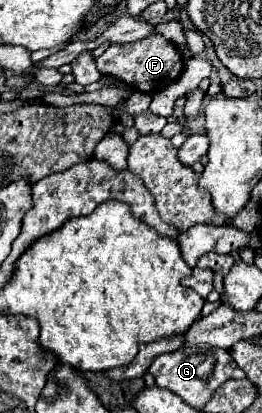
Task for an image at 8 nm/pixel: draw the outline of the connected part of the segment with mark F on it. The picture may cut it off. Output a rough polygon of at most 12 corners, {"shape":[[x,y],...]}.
{"shape":[[159,33],[111,45],[95,61],[105,77],[157,93],[185,67]]}

